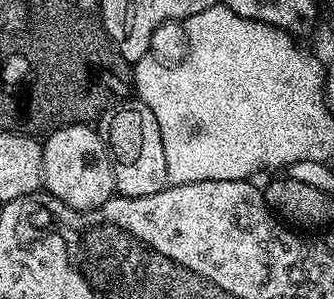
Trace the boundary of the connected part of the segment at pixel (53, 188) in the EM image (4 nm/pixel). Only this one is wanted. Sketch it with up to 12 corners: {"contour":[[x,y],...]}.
{"contour":[[96,127],[56,128],[41,146],[44,191],[77,212],[117,192]]}

